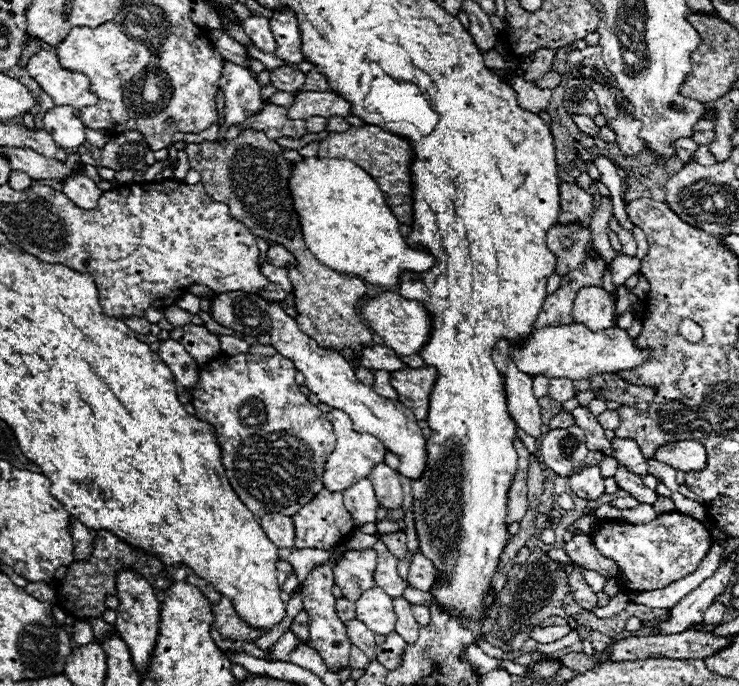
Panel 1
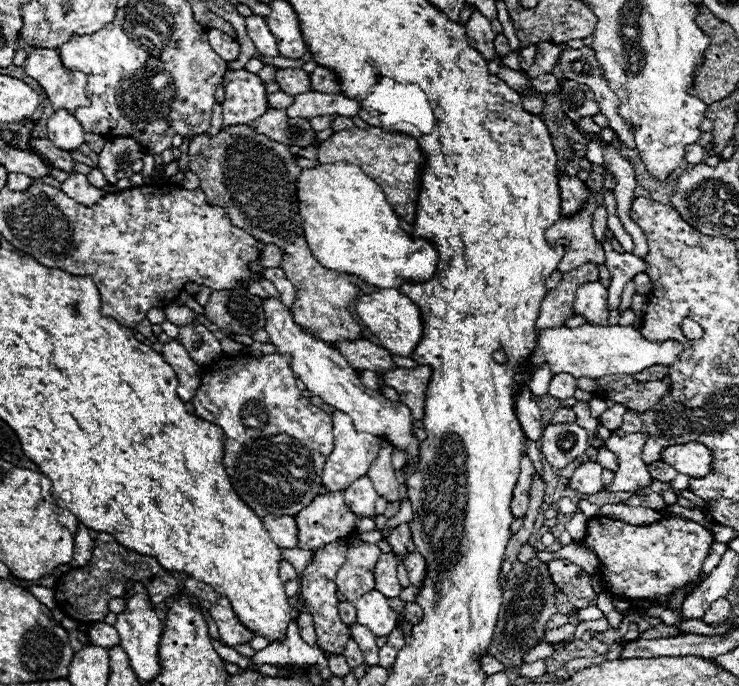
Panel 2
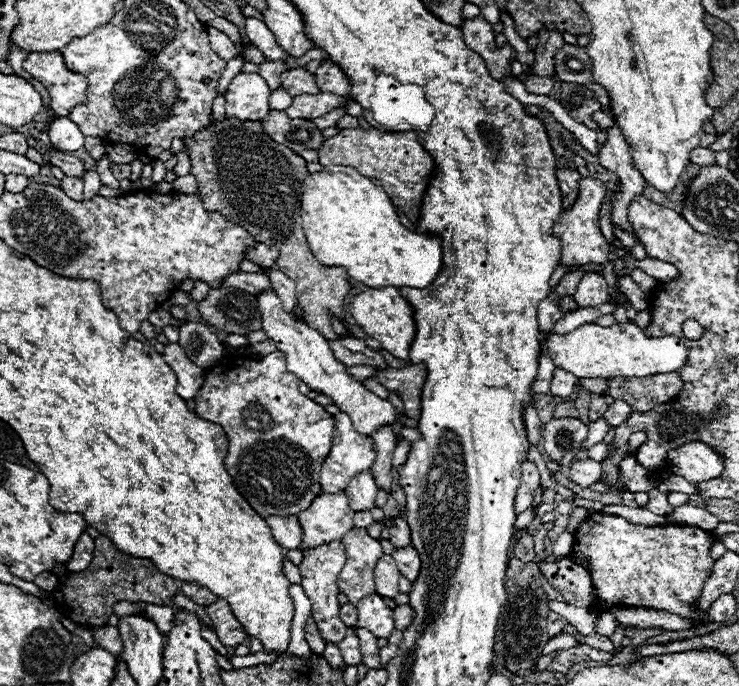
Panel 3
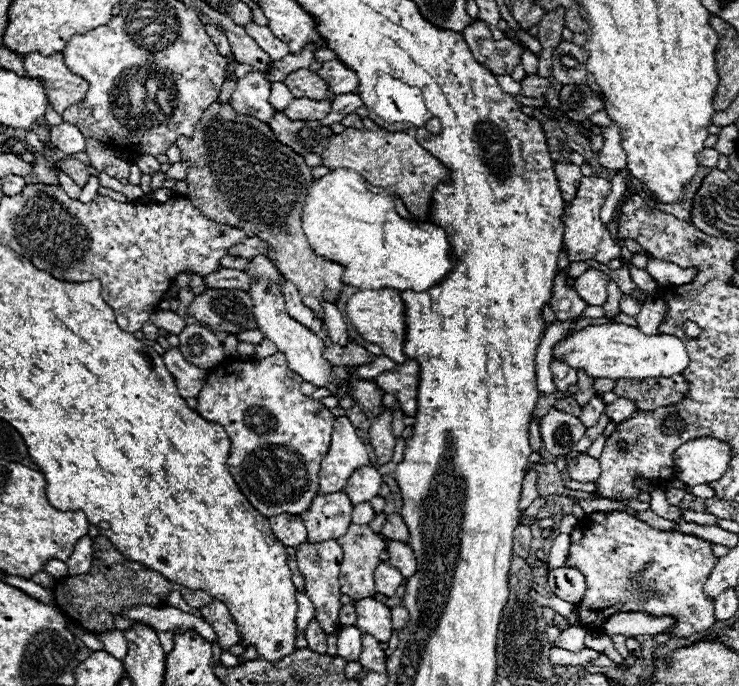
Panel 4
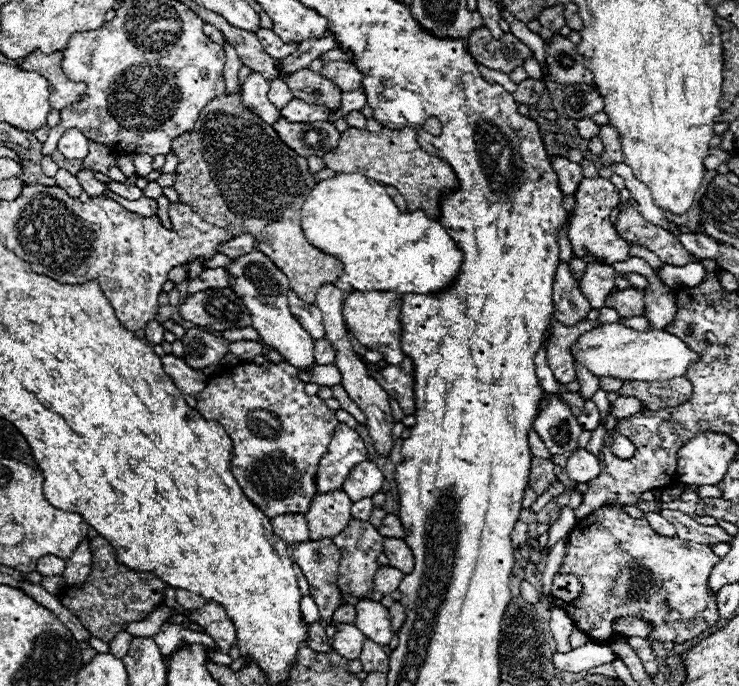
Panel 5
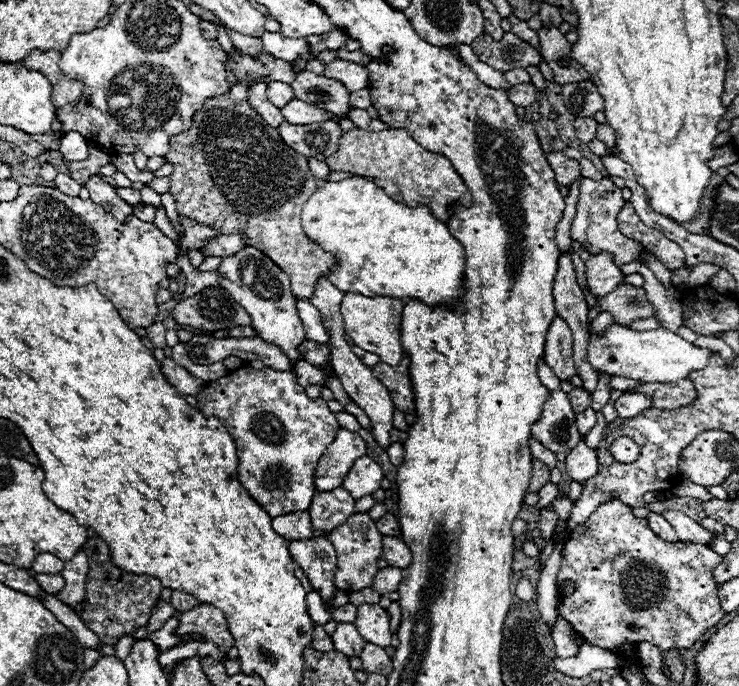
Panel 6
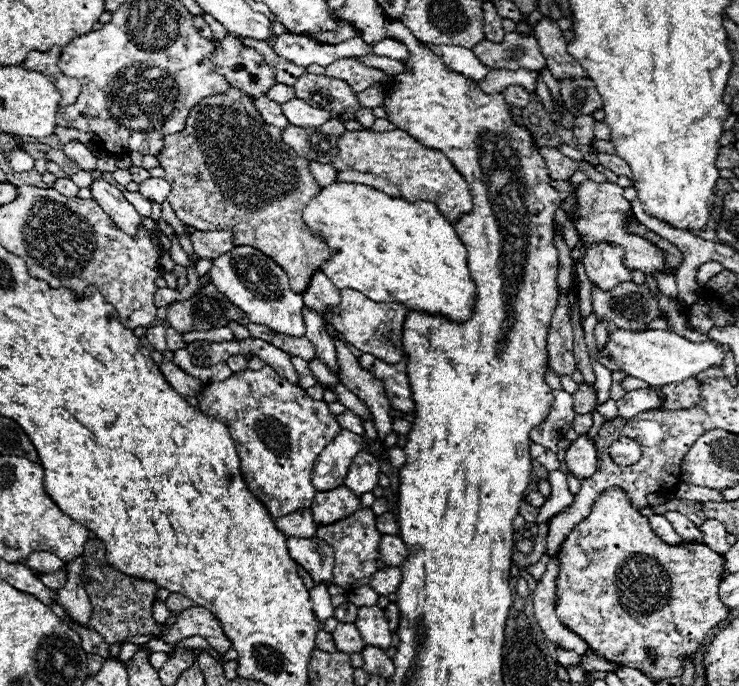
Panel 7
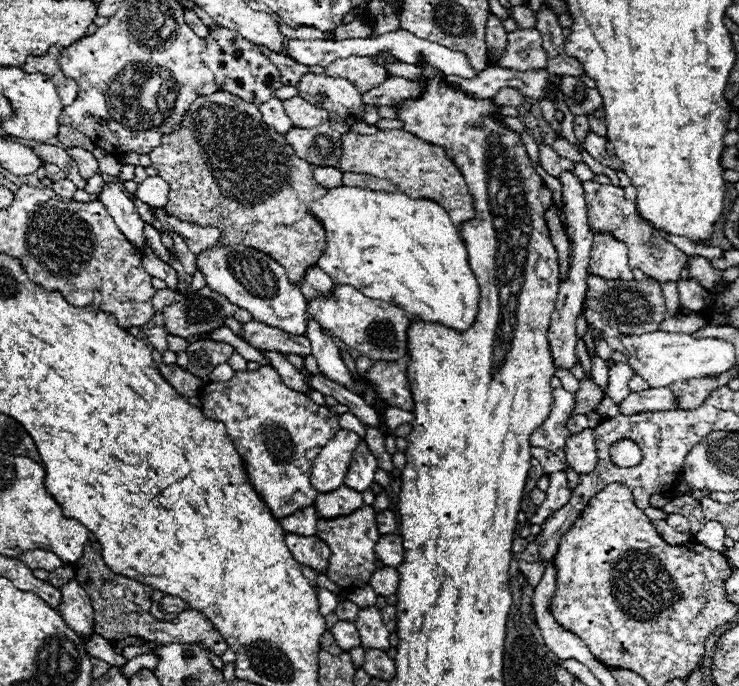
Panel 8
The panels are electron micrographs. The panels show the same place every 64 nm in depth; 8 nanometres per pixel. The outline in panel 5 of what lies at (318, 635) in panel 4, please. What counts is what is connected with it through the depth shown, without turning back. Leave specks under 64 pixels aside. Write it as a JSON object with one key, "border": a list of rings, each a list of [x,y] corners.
{"border":[[[312,622],[308,628],[308,646],[314,648],[316,652],[330,652],[330,644],[328,644],[328,636],[322,628],[320,622]]]}

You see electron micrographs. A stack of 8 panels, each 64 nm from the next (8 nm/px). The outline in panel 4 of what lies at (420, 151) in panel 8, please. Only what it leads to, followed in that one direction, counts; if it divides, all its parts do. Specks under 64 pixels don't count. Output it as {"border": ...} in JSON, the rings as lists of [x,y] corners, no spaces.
{"border":[[[346,128],[342,134],[330,138],[320,158],[326,168],[352,168],[370,180],[370,184],[378,184],[388,194],[398,196],[416,222],[428,218],[430,194],[438,182],[448,178],[448,170],[416,142],[416,128],[402,132]]]}

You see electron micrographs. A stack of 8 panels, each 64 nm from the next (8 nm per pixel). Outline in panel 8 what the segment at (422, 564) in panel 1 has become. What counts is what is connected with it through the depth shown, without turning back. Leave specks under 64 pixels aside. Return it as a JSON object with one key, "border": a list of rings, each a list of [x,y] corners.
{"border":[[[384,534],[384,536],[380,536],[374,552],[376,552],[376,558],[382,564],[390,564],[390,566],[398,568],[404,562],[402,536],[400,534]]]}

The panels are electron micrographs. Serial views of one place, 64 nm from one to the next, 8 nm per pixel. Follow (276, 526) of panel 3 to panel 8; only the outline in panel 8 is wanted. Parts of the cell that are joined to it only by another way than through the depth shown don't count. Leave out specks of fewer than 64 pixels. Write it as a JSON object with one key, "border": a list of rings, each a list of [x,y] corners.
{"border":[[[314,506],[302,508],[286,518],[280,518],[280,524],[286,532],[298,532],[300,536],[314,536],[316,534],[316,510]]]}

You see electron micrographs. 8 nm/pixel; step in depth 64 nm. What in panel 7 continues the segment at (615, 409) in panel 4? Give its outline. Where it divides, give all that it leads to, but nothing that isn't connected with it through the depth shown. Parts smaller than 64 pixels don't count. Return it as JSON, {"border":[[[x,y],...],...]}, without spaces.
{"border":[[[632,390],[626,392],[624,398],[616,402],[616,406],[618,406],[618,416],[632,418],[644,410],[660,408],[660,396],[658,392],[650,392],[650,390]]]}

